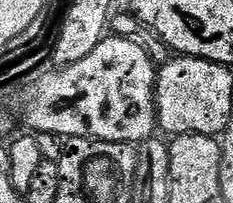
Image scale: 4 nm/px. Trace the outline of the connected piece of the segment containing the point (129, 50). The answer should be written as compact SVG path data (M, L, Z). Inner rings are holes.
M105 35L102 42L98 42L98 46L94 46L94 50L90 50L90 54L86 54L86 58L82 58L82 62L74 62L65 68L56 68L52 70L49 76L44 76L36 84L36 89L32 92L32 97L28 100L28 105L24 108L24 120L29 124L33 133L49 132L63 138L71 138L74 136L89 136L91 140L105 140L106 142L114 142L115 144L130 144L139 146L146 140L151 140L157 135L158 125L156 122L156 73L158 66L150 58L150 54L146 54L146 50L142 50L142 46L137 46L135 42L129 42L128 39L121 36Z

